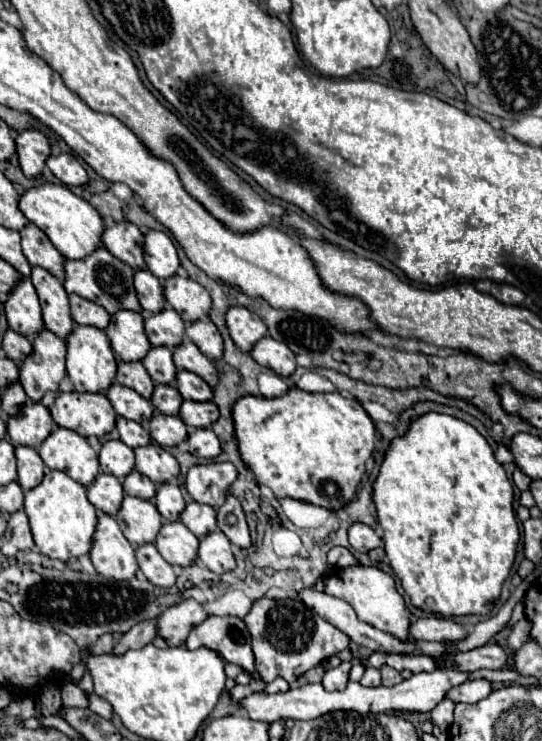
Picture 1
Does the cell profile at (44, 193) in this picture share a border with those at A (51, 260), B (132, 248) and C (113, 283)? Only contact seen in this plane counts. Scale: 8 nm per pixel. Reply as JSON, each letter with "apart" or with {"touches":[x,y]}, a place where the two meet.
{"A":{"touches":[49,239]},"B":{"touches":[102,236]},"C":{"touches":[84,257]}}

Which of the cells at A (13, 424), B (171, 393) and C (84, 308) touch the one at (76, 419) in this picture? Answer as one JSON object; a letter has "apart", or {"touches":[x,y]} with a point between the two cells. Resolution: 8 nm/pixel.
{"A":{"touches":[52,417]},"B":"apart","C":"apart"}

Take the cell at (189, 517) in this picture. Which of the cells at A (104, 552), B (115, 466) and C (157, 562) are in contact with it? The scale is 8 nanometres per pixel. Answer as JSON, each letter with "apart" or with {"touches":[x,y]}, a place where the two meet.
{"A":"apart","B":"apart","C":"apart"}

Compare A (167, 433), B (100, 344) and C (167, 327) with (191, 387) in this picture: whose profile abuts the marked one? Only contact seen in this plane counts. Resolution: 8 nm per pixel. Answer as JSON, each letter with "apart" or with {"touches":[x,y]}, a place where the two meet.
{"A":"apart","B":"apart","C":"apart"}

